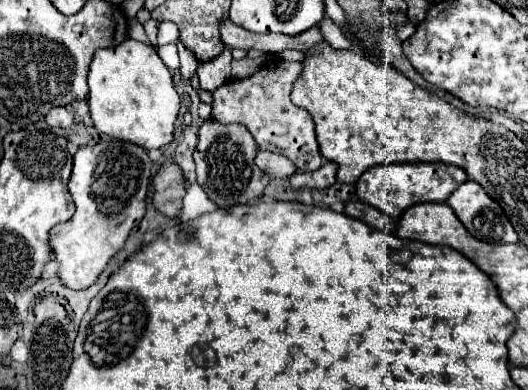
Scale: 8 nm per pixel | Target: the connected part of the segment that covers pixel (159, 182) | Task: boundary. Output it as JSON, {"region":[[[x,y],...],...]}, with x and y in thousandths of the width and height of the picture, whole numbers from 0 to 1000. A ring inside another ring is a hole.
{"region":[[[316,413],[290,449],[286,474],[290,474],[290,531],[324,562],[335,556],[343,541],[343,515],[350,505],[347,433],[335,418]]]}

